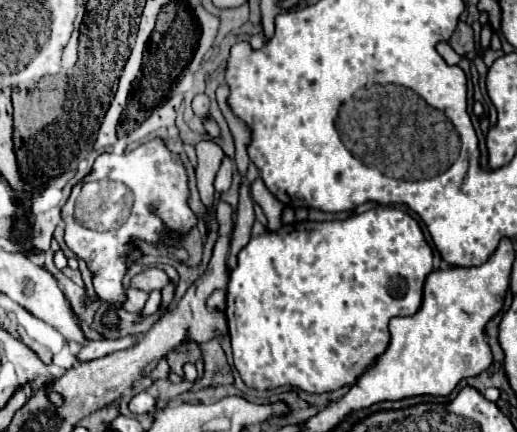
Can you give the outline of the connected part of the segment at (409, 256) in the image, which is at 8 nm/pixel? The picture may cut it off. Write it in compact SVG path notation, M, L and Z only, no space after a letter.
M243 185L227 259L227 269L233 273L229 277L225 307L235 369L241 379L247 387L259 391L287 385L305 393L327 393L353 385L375 357L387 349L389 319L395 315L413 315L421 307L423 285L433 271L433 253L421 227L405 211L381 205L347 219L321 223L295 221L251 239L253 221L253 201L249 189Z

